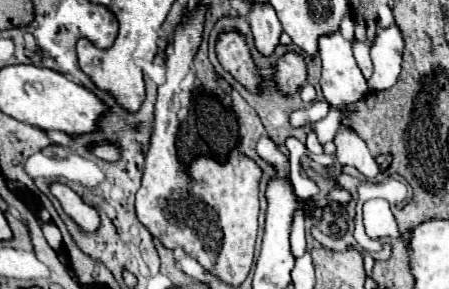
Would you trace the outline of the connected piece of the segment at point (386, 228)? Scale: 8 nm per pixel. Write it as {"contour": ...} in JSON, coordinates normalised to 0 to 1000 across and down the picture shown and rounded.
{"contour":[[[822,692],[808,706],[808,768],[813,768],[813,796],[829,827],[842,817],[866,817],[866,824],[884,824],[893,817],[889,789],[884,789],[884,761],[866,727],[866,699],[857,692]]]}

